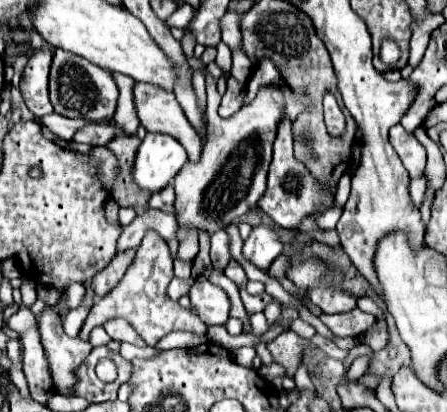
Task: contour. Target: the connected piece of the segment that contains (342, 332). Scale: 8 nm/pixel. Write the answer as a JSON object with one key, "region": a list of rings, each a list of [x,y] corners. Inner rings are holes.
{"region":[[[353,308],[347,314],[323,314],[321,318],[323,318],[323,324],[335,336],[359,336],[375,322],[375,316],[365,314],[359,308]]]}

